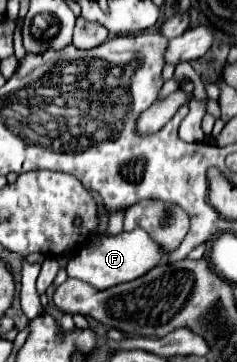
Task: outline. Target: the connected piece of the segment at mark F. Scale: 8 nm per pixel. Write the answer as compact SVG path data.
M133 230L133 232L121 232L119 236L99 238L91 242L89 246L81 246L77 254L69 258L67 274L69 278L83 280L91 284L95 290L107 290L111 286L117 286L121 282L135 280L149 272L155 264L161 262L161 250L159 246L145 234L145 230Z

